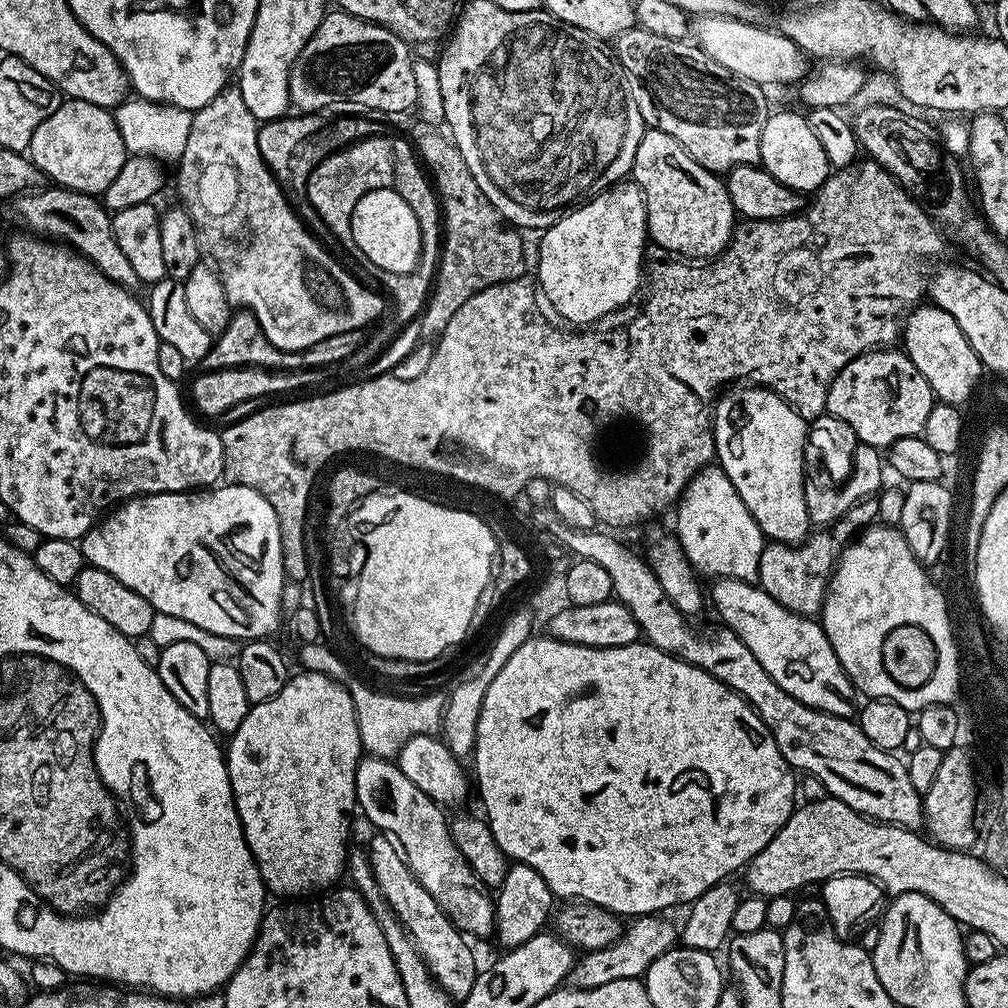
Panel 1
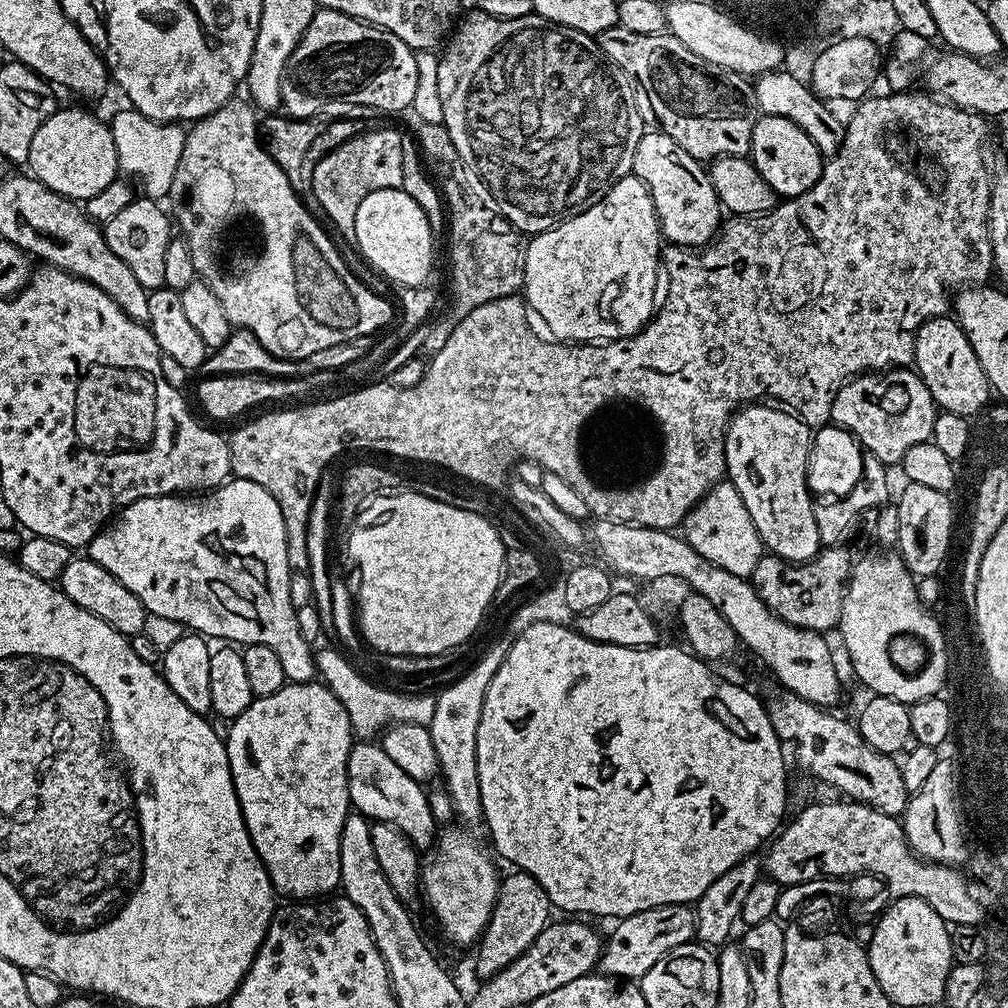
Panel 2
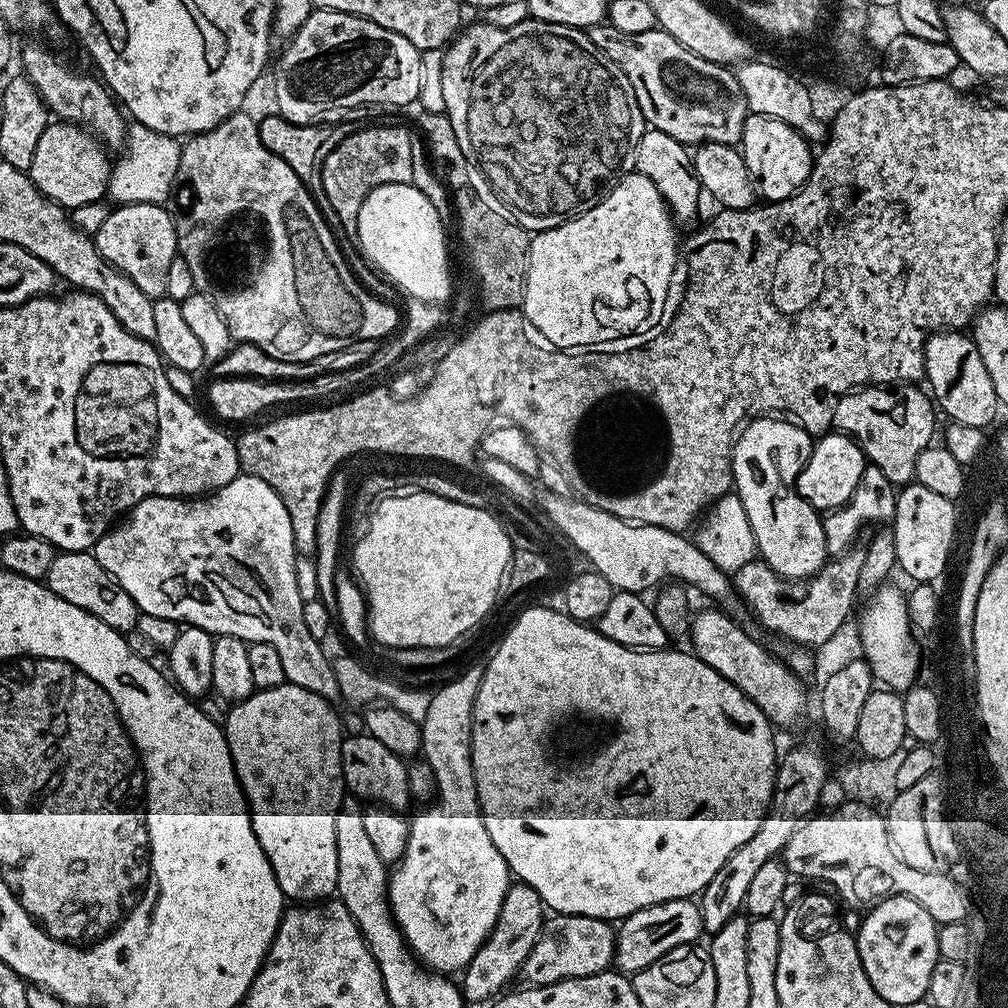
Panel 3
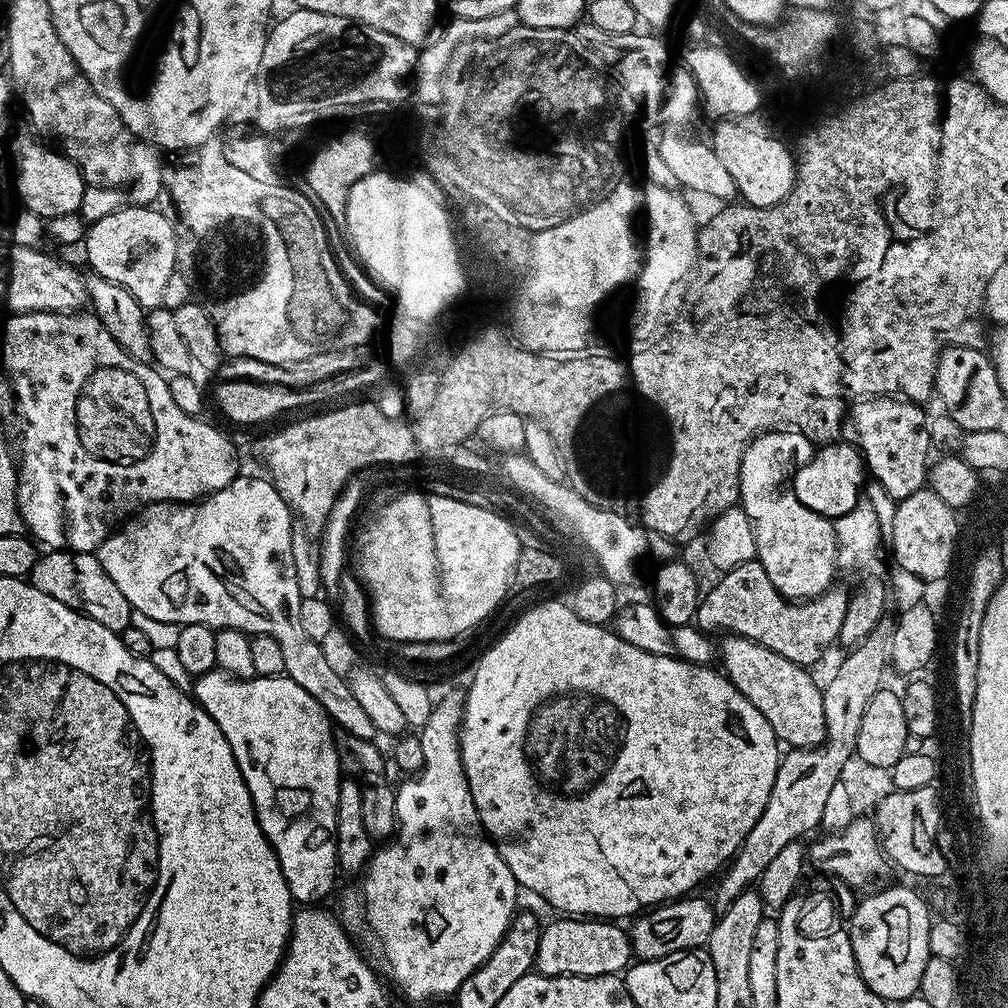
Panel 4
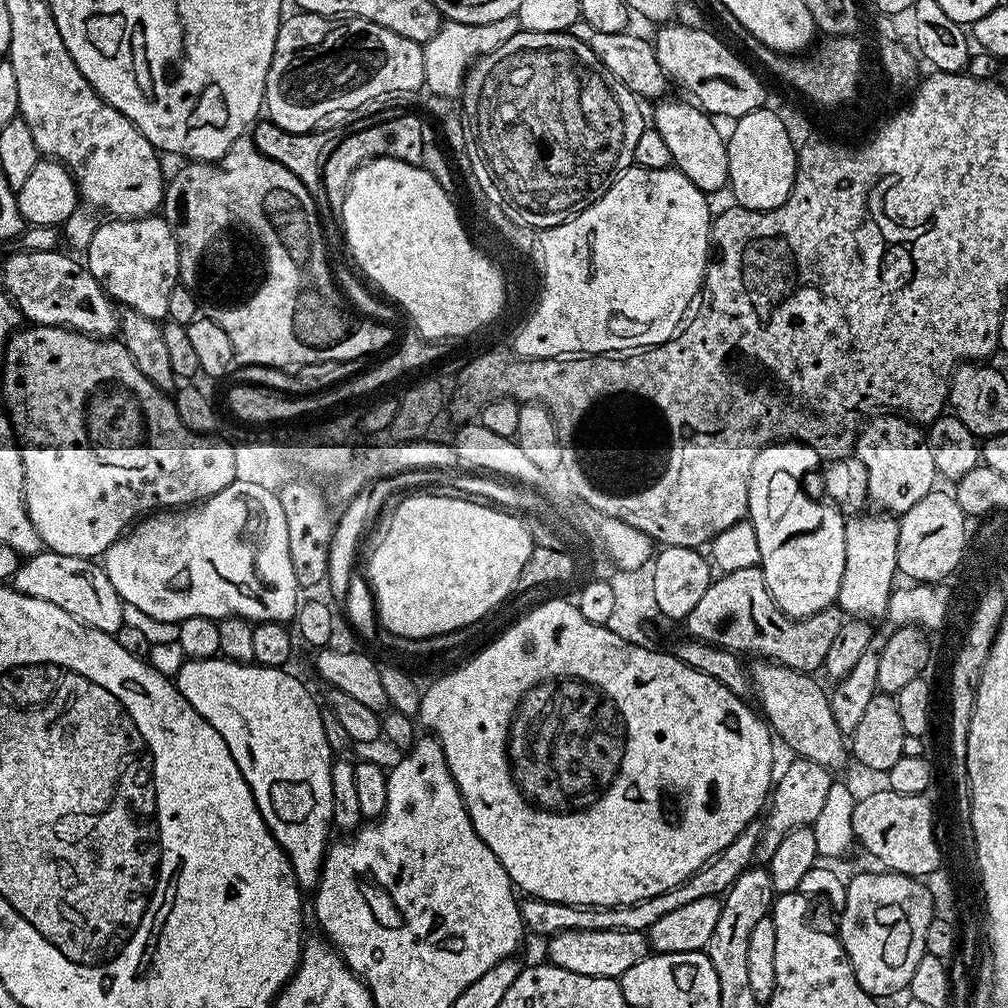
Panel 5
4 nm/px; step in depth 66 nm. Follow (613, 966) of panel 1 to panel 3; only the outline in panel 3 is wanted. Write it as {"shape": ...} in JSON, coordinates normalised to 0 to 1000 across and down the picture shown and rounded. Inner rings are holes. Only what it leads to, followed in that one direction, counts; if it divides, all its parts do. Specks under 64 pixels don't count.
{"shape":[[[689,892],[666,893],[660,897],[650,897],[644,901],[633,903],[625,907],[620,913],[614,914],[613,924],[611,925],[611,946],[609,956],[614,963],[620,966],[630,966],[636,964],[638,960],[644,960],[653,950],[657,950],[665,942],[669,942],[678,937],[689,938],[694,927],[699,924],[697,909],[694,906],[693,896]]]}

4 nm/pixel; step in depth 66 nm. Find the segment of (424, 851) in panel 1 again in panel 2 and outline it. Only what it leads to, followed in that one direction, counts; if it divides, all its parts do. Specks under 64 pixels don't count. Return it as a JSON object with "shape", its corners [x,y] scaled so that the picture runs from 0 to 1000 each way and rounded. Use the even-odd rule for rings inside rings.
{"shape":[[[350,737],[345,753],[345,793],[348,801],[358,810],[364,810],[366,814],[390,817],[392,821],[399,823],[399,827],[403,827],[405,834],[413,838],[414,842],[421,843],[421,841],[430,840],[435,818],[425,799],[424,785],[419,781],[418,775],[407,772],[407,768],[403,768],[403,764],[399,764],[399,760],[395,760],[395,756],[389,755],[387,748],[383,748],[383,744],[377,741],[376,737]]]}

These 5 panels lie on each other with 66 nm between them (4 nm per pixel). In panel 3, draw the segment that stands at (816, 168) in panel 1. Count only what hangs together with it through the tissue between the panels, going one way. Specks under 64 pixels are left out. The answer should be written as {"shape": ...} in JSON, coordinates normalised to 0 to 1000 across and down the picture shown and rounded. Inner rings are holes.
{"shape":[[[744,113],[738,122],[732,150],[740,161],[740,169],[748,180],[751,191],[762,200],[784,196],[798,186],[806,172],[808,151],[803,141],[770,116]]]}

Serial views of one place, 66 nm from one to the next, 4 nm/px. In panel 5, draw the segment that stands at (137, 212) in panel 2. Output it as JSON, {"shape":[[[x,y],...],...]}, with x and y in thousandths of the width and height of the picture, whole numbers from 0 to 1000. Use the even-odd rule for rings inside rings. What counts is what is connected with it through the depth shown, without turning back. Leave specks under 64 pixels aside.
{"shape":[[[162,213],[139,214],[135,218],[107,216],[96,221],[85,247],[85,264],[116,303],[128,310],[159,319],[169,308],[169,288],[177,285],[179,257],[170,224]]]}

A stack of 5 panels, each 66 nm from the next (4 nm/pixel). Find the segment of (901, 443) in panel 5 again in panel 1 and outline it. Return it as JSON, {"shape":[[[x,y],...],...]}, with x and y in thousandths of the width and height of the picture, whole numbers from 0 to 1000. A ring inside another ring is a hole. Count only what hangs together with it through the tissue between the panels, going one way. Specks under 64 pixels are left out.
{"shape":[[[889,343],[867,345],[844,357],[827,375],[819,395],[820,412],[835,415],[835,419],[839,419],[843,427],[847,427],[852,439],[862,440],[872,446],[884,444],[887,438],[895,435],[914,432],[926,402],[925,385],[919,379],[919,375],[915,375],[907,359],[903,359],[901,350]]]}

